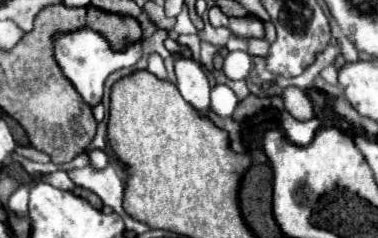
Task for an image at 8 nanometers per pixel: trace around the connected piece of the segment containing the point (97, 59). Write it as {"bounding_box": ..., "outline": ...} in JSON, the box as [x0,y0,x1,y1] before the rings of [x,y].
{"bounding_box":[53,26,143,106],"outline":[[[81,26],[81,28],[71,30],[71,32],[55,34],[53,36],[53,48],[55,48],[55,60],[57,60],[59,68],[63,70],[65,78],[73,84],[73,88],[83,96],[83,100],[89,106],[93,106],[93,104],[97,104],[97,100],[101,100],[103,82],[111,72],[135,66],[143,58],[141,42],[127,40],[123,50],[113,50],[109,40],[89,26]]]}

